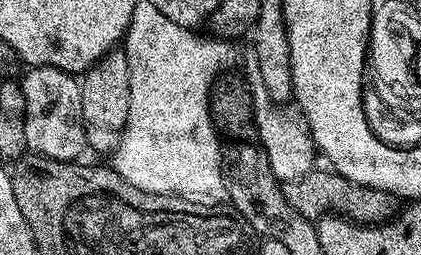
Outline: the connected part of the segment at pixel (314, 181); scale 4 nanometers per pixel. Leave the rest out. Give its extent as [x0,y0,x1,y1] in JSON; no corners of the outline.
[284,171,399,225]

